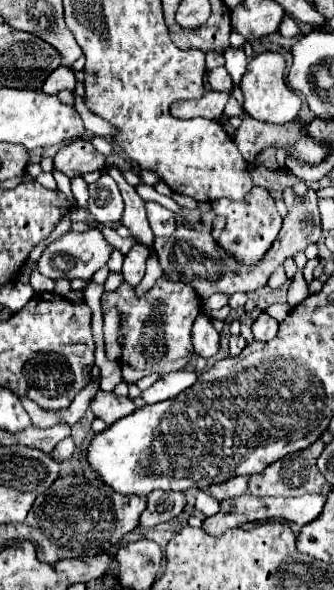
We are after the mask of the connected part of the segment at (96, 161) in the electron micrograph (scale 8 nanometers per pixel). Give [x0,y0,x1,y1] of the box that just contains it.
[54,140,106,178]

